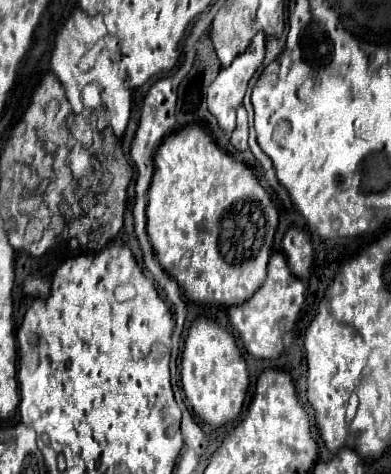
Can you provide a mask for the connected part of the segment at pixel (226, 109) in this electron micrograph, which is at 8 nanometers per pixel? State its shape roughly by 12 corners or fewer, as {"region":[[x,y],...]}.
{"region":[[259,32],[245,54],[207,88],[209,112],[235,128],[251,76],[265,58]]}

